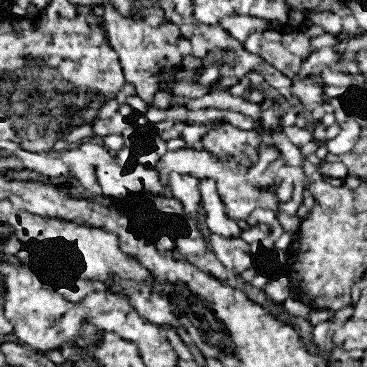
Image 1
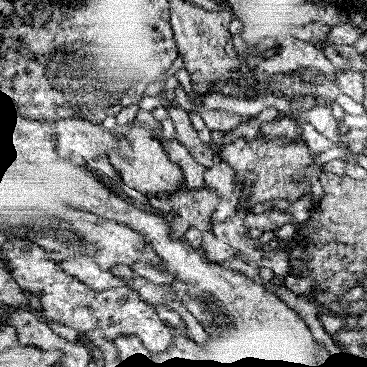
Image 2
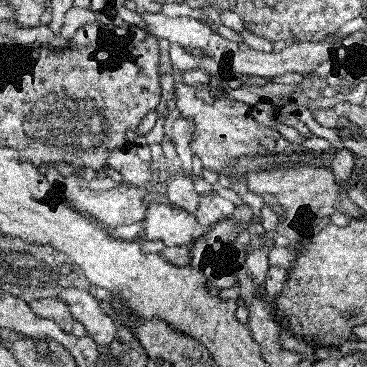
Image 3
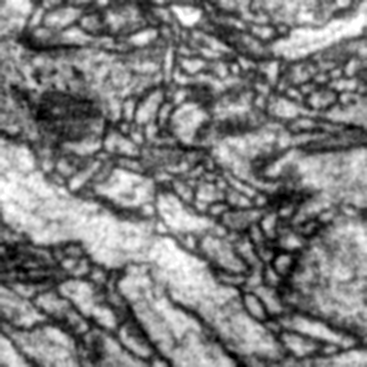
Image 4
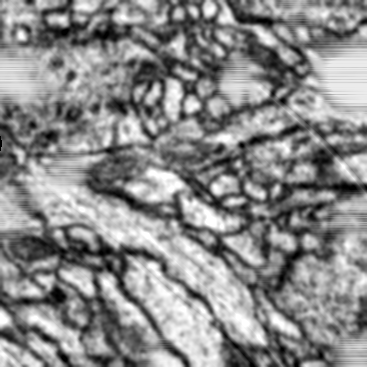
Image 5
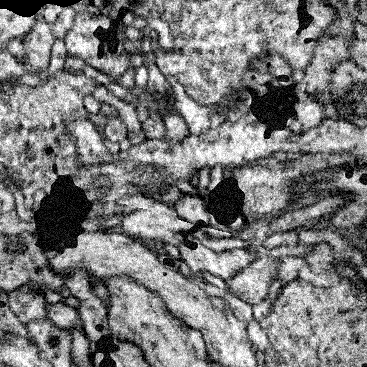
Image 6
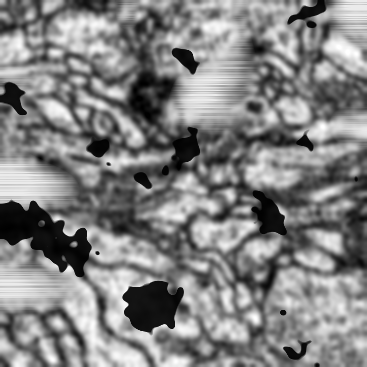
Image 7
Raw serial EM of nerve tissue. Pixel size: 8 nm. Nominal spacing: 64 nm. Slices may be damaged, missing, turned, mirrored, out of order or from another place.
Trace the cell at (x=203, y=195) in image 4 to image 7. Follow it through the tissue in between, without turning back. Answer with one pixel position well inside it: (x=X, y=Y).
(x=186, y=182)

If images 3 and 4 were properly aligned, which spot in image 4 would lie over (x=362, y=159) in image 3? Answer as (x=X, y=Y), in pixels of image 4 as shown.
(x=363, y=143)

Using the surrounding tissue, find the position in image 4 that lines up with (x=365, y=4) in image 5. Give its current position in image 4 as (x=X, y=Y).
(x=331, y=2)

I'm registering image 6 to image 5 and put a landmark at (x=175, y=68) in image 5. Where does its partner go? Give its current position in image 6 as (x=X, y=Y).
(x=128, y=97)

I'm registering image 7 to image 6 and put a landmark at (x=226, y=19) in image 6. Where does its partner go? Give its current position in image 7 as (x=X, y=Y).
(x=224, y=5)

